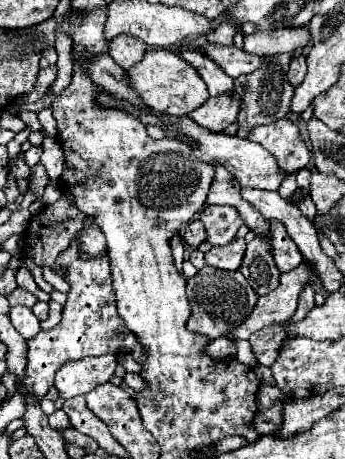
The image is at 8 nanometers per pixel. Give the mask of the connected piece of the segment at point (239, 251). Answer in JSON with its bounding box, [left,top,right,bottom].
[205,240,245,270]

